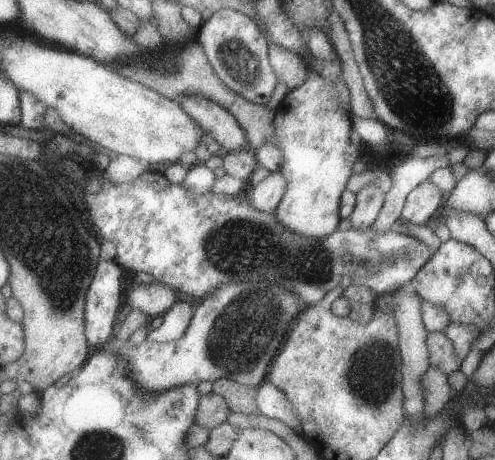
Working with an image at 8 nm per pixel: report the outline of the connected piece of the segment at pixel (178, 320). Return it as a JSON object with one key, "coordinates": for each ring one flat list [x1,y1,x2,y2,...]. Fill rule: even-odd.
{"coordinates":[[189,300,177,301,173,308,164,314,162,327,149,331,148,337,159,344,178,341,191,326,195,313,196,308]]}

